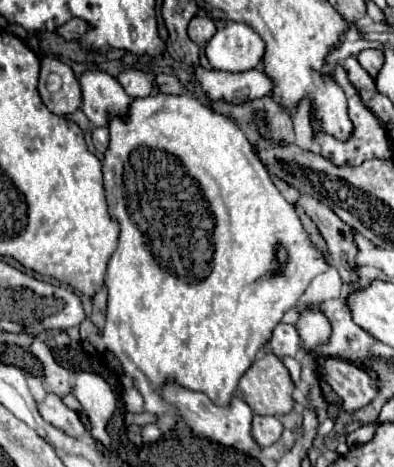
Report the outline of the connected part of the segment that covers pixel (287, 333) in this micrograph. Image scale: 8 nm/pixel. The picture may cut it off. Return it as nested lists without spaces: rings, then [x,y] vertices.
[[[278,323],[266,343],[266,349],[272,351],[278,359],[288,357],[288,355],[294,357],[300,347],[302,347],[302,343],[300,343],[300,335],[298,335],[296,327],[286,325],[286,323]]]

